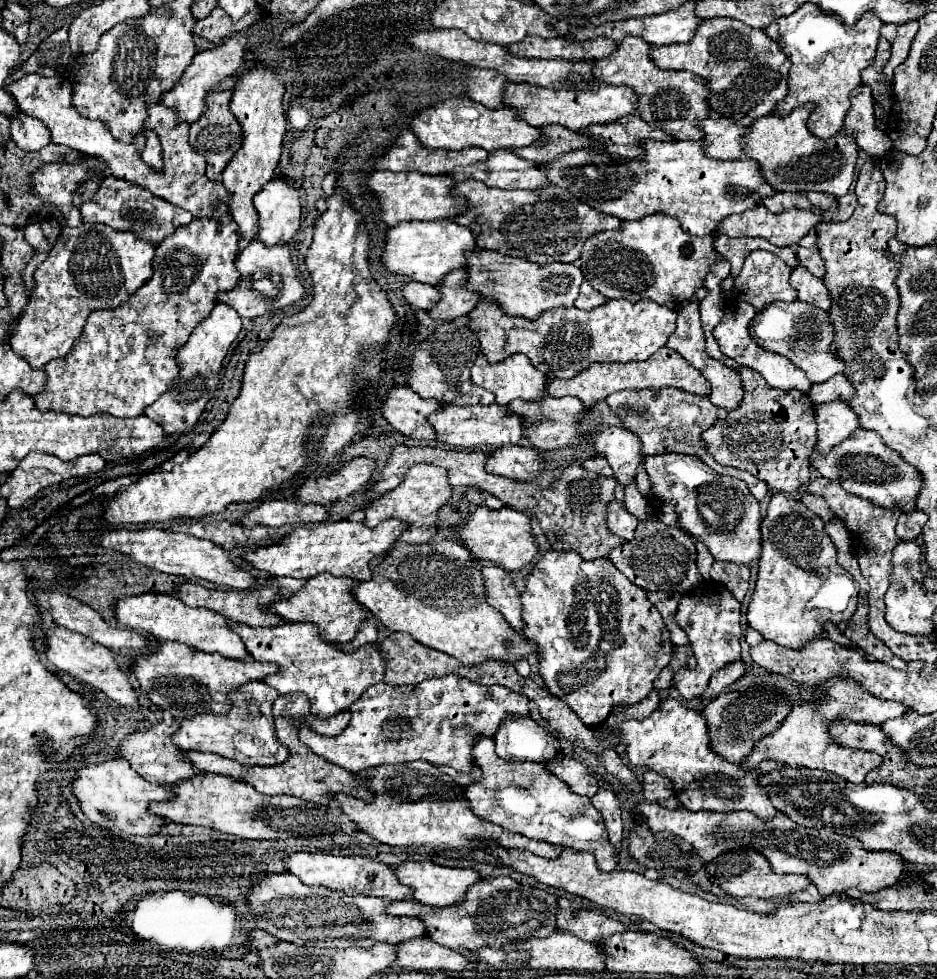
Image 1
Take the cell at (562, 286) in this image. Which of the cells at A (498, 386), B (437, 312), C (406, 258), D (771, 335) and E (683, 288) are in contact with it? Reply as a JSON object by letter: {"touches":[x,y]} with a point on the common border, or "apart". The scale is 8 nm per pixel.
{"A":"apart","B":{"touches":[468,289]},"C":{"touches":[466,255]},"D":"apart","E":{"touches":[580,270]}}

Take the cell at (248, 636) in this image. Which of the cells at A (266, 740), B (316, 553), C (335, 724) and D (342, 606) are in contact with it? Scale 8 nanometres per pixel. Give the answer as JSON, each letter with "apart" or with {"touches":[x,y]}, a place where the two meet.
{"A":{"touches":[271,687]},"B":"apart","C":{"touches":[328,717]},"D":{"touches":[316,628]}}

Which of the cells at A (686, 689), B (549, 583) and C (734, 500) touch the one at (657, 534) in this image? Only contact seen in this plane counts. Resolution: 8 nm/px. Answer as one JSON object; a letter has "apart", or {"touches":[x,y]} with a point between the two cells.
{"A":{"touches":[692,589]},"B":{"touches":[625,576]},"C":{"touches":[685,532]}}

